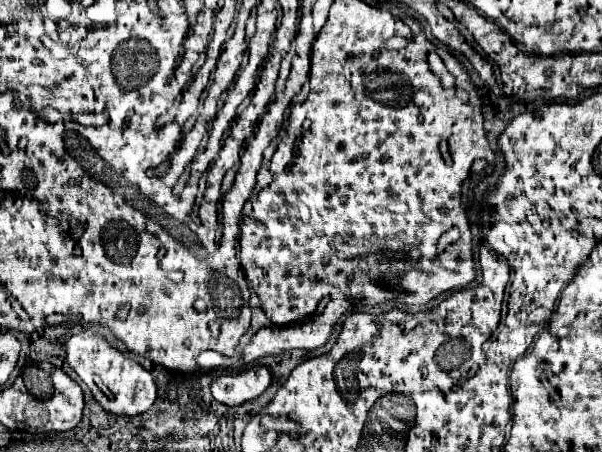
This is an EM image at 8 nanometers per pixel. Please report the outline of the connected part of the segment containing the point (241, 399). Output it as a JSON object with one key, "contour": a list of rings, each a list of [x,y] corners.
{"contour":[[[254,366],[234,378],[216,378],[212,382],[212,396],[226,406],[240,406],[258,398],[272,382],[268,366]]]}

